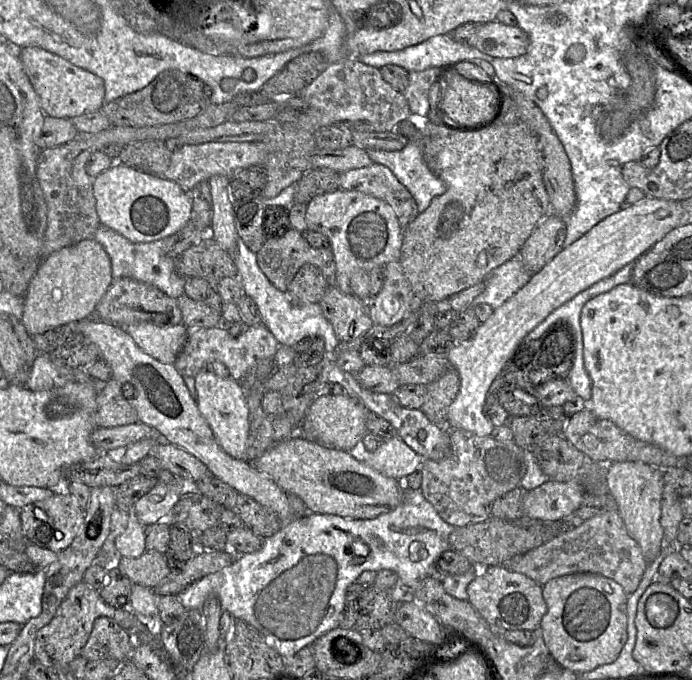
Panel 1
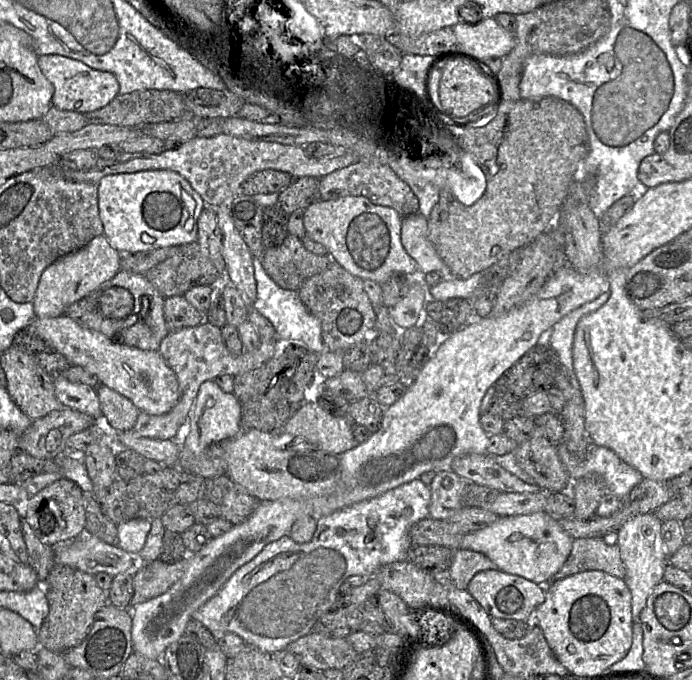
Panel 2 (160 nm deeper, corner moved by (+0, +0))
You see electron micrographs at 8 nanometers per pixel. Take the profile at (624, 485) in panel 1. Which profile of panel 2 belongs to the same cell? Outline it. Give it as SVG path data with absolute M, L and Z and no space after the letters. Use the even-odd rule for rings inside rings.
M654 512L636 515L628 519L611 539L618 546L622 562L625 566L624 582L632 595L633 623L640 621L640 614L647 599L656 585L663 581L668 564L661 534L662 522Z

